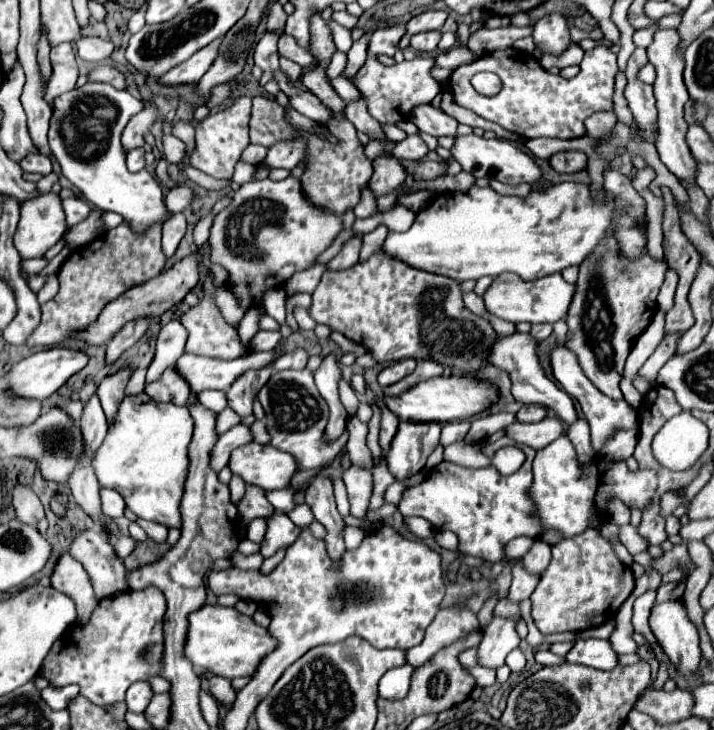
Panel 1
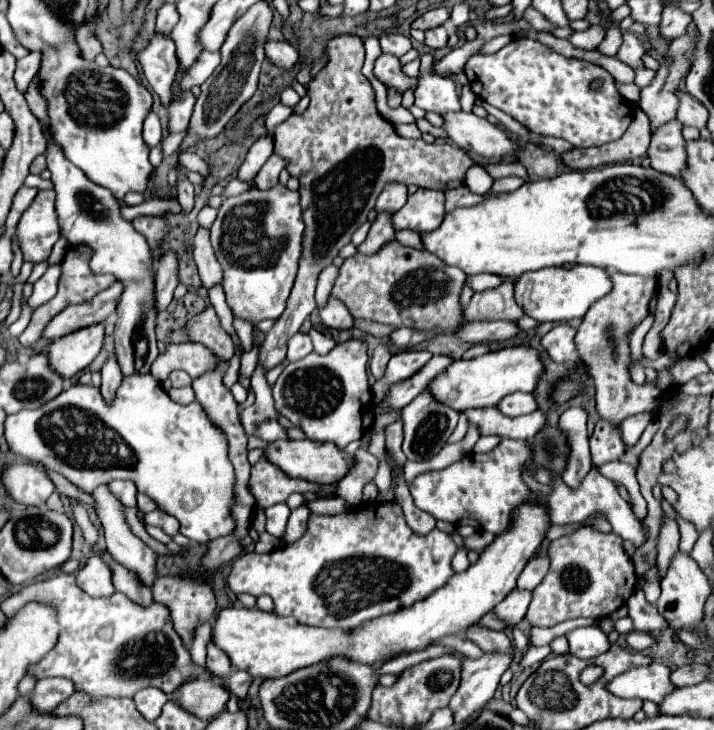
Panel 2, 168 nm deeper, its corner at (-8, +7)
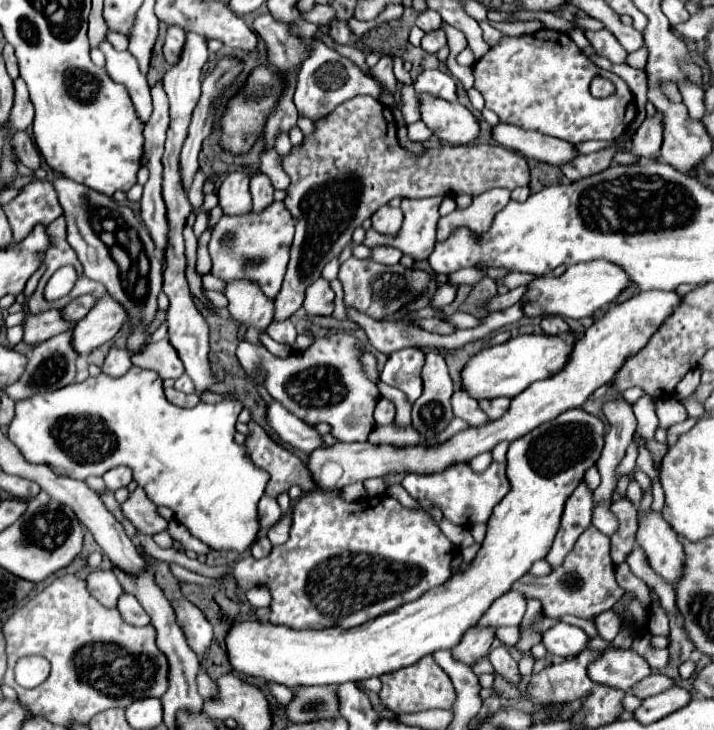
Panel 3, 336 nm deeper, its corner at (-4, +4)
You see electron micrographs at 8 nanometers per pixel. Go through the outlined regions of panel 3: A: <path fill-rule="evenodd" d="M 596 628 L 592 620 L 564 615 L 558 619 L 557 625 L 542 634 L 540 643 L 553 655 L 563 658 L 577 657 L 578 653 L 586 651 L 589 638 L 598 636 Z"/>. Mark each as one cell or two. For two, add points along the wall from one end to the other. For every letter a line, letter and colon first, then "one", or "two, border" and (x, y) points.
A: two, border (558, 622), (562, 621), (576, 625), (590, 637)

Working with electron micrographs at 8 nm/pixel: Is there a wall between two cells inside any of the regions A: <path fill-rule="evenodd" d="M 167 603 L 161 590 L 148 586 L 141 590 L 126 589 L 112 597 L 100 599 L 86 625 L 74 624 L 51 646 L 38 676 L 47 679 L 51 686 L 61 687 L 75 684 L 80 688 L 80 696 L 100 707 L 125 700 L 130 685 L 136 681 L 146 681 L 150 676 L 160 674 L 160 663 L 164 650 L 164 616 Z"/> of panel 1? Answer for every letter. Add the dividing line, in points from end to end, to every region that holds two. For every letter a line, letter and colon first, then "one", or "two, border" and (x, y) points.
A: one

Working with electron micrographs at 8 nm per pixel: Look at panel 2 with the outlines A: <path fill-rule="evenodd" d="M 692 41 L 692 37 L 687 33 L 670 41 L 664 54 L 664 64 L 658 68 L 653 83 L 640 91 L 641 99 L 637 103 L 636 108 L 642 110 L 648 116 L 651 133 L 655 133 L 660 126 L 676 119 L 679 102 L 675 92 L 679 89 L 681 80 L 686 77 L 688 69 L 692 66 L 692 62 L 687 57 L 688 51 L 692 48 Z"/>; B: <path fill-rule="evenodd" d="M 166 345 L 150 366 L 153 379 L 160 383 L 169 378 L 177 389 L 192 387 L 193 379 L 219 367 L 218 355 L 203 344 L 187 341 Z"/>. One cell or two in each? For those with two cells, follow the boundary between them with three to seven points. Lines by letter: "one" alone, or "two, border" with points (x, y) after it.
A: one
B: two, border (169, 377), (168, 375), (173, 370), (183, 370), (192, 379)

